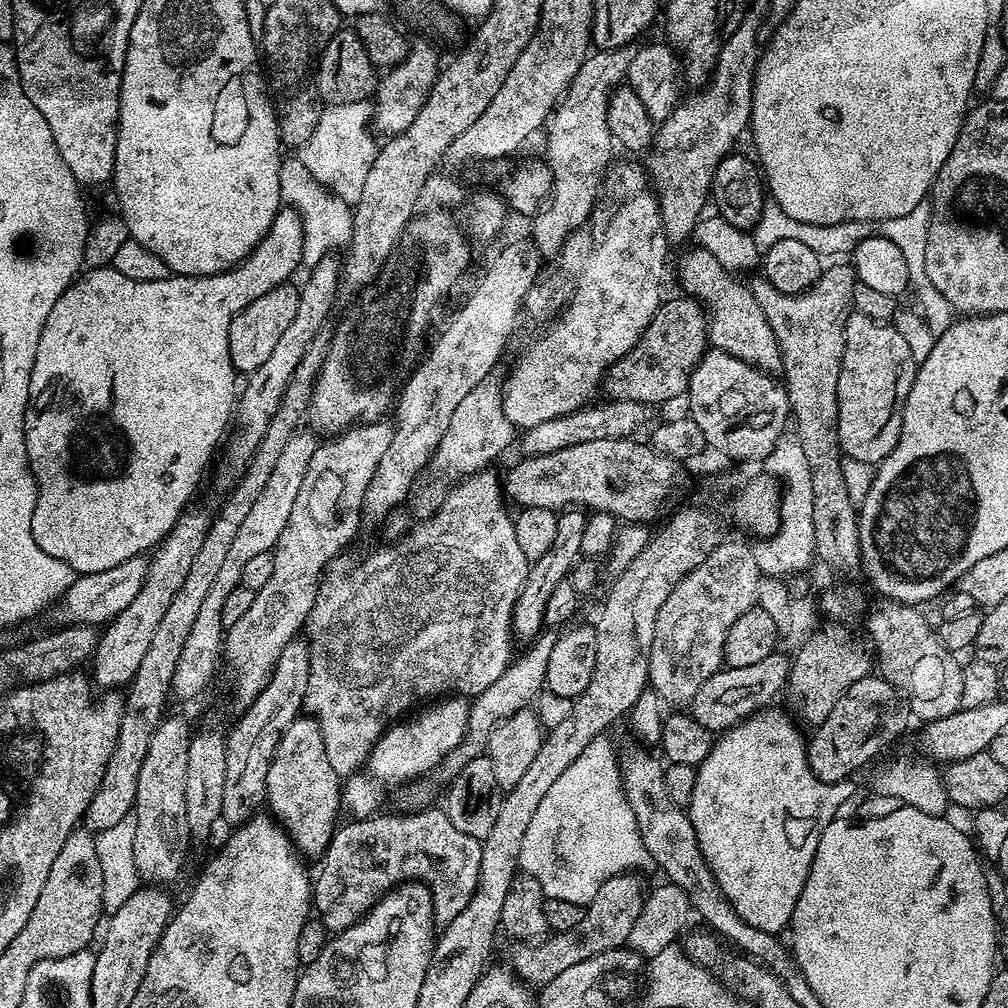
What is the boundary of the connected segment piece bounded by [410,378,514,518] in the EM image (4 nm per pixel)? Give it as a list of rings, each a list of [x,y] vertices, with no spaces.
[[[489,378],[478,382],[478,386],[474,386],[470,394],[462,398],[462,402],[458,402],[458,410],[454,410],[454,418],[450,418],[450,426],[446,426],[446,434],[442,434],[442,442],[428,462],[426,475],[423,477],[424,485],[422,480],[413,493],[410,505],[416,510],[417,517],[430,516],[437,507],[438,498],[445,495],[449,486],[455,485],[466,476],[487,469],[491,465],[488,463],[511,442],[512,435],[512,424],[504,416],[501,381]]]

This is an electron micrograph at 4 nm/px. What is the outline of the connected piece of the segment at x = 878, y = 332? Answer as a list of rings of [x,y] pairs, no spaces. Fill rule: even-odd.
[[[853,311],[846,320],[846,330],[844,331],[844,357],[842,358],[842,366],[838,374],[838,442],[840,443],[840,451],[847,459],[860,460],[864,464],[873,466],[879,465],[884,459],[886,452],[886,444],[880,441],[880,435],[888,428],[888,423],[895,421],[899,417],[903,406],[904,399],[910,394],[910,386],[916,377],[917,364],[914,362],[914,354],[910,354],[906,342],[902,339],[902,334],[898,334],[898,330],[891,323],[881,322],[874,318],[866,318],[861,312]]]

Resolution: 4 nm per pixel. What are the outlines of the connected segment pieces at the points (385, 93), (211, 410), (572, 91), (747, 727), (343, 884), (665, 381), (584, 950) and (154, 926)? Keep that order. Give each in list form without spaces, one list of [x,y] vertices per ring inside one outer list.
[[[412,40],[408,53],[401,64],[395,64],[379,77],[374,93],[372,124],[377,133],[384,132],[385,137],[397,136],[404,132],[414,118],[418,118],[418,110],[426,102],[436,77],[440,75],[442,59],[436,48],[428,40]]]
[[[284,206],[277,212],[270,230],[260,239],[254,251],[241,264],[227,272],[219,272],[213,276],[169,274],[165,280],[158,282],[134,282],[134,278],[125,278],[110,266],[94,268],[73,280],[68,289],[60,295],[58,302],[54,302],[54,310],[50,310],[46,326],[42,326],[42,336],[38,338],[38,348],[30,374],[28,408],[24,411],[24,441],[28,451],[28,466],[36,480],[32,537],[34,542],[38,542],[38,546],[42,546],[42,550],[46,550],[46,554],[66,562],[76,574],[110,570],[110,566],[118,566],[118,562],[126,562],[126,558],[134,558],[155,549],[176,525],[184,509],[193,503],[192,495],[204,476],[204,467],[213,463],[212,451],[220,439],[220,443],[225,439],[234,416],[238,373],[230,362],[230,322],[243,308],[250,306],[254,298],[262,298],[262,294],[266,294],[274,286],[293,279],[292,271],[296,267],[300,268],[302,264],[304,236],[304,224],[299,213],[291,206]]]
[[[626,47],[596,50],[589,54],[546,121],[548,137],[544,140],[544,148],[548,151],[546,167],[552,176],[552,186],[550,199],[530,220],[530,240],[537,249],[545,248],[551,254],[555,253],[569,233],[585,223],[584,219],[596,202],[600,178],[605,177],[613,161],[614,141],[608,129],[608,98],[613,88],[627,77],[633,53],[631,47]]]
[[[768,706],[763,710],[755,711],[751,716],[735,723],[730,728],[724,729],[715,737],[712,749],[703,762],[696,768],[696,781],[694,792],[690,794],[690,802],[686,811],[690,822],[696,831],[696,841],[700,847],[700,853],[712,869],[712,877],[718,882],[722,894],[736,908],[740,917],[758,930],[767,932],[783,933],[791,925],[794,906],[798,902],[798,894],[802,894],[802,886],[806,886],[806,878],[810,874],[810,866],[814,862],[814,854],[818,850],[818,838],[822,838],[822,830],[832,820],[837,819],[840,807],[848,800],[848,792],[843,783],[827,784],[817,778],[808,765],[808,749],[806,736],[796,729],[796,724],[784,712],[779,712],[776,706]]]
[[[429,806],[419,810],[408,810],[403,814],[404,816],[384,816],[385,814],[377,814],[375,816],[367,816],[364,820],[349,819],[348,824],[341,823],[336,829],[336,833],[332,836],[332,841],[328,844],[328,848],[324,851],[322,863],[324,865],[320,868],[320,873],[315,873],[314,887],[312,890],[312,899],[314,901],[315,915],[324,923],[324,927],[328,929],[329,933],[335,934],[338,932],[345,932],[350,926],[354,926],[376,905],[377,900],[381,896],[386,895],[392,891],[397,884],[405,882],[419,882],[425,884],[432,895],[432,908],[436,911],[436,923],[440,926],[445,926],[454,918],[458,918],[458,914],[462,914],[462,910],[466,910],[466,906],[470,902],[470,898],[475,894],[478,886],[478,870],[482,862],[482,850],[480,849],[481,841],[470,838],[470,834],[462,834],[462,830],[457,830],[454,827],[454,822],[450,822],[448,815],[444,813],[443,807]]]
[[[692,297],[665,299],[640,340],[603,374],[602,388],[613,400],[633,400],[645,406],[664,404],[688,390],[688,375],[706,351],[706,312]]]
[[[631,871],[602,882],[598,894],[581,911],[578,926],[565,932],[552,932],[535,942],[520,942],[512,952],[510,967],[525,984],[543,986],[561,974],[562,970],[583,962],[604,950],[623,949],[630,938],[630,930],[643,910],[646,887],[639,875]]]
[[[157,885],[140,886],[130,897],[121,901],[111,916],[101,948],[97,949],[91,980],[108,980],[108,984],[122,986],[123,1002],[133,1001],[145,968],[174,911],[165,889]]]

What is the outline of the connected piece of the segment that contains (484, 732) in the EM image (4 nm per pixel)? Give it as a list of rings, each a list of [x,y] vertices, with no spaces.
[[[541,631],[539,636],[525,647],[528,649],[513,659],[509,668],[502,674],[502,678],[498,678],[494,686],[486,686],[486,690],[482,690],[482,694],[478,694],[471,701],[468,709],[468,731],[465,732],[464,739],[442,761],[442,768],[445,768],[448,774],[459,772],[462,766],[466,766],[466,762],[481,755],[485,751],[493,728],[497,728],[510,714],[529,707],[533,703],[531,700],[540,691],[542,693],[545,691],[547,662],[550,661],[550,653],[554,650],[558,639],[557,633],[552,632],[555,631]]]

